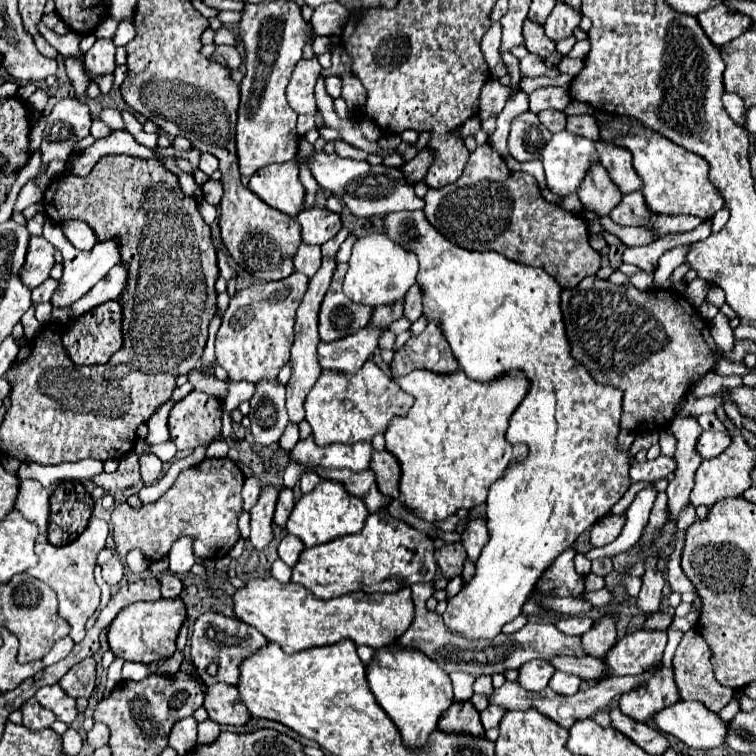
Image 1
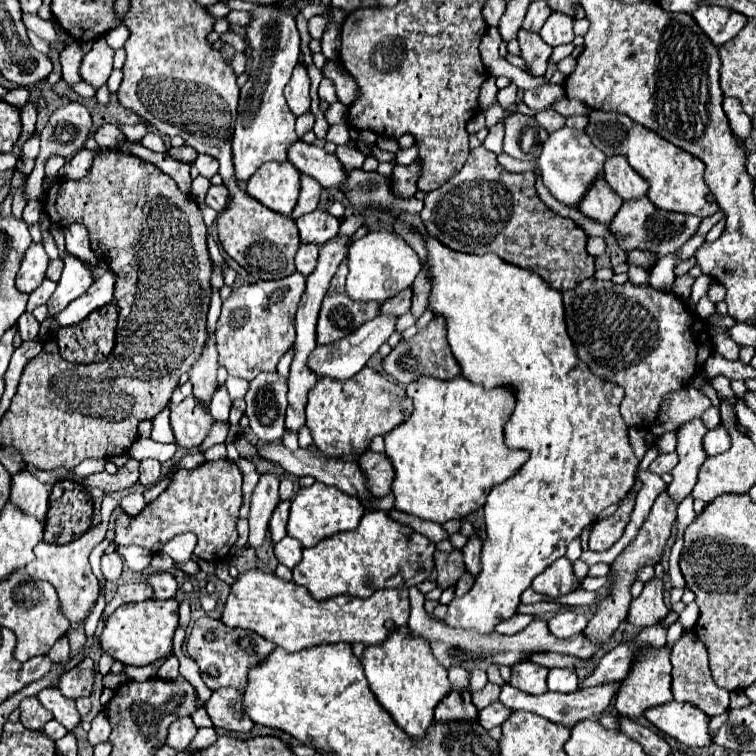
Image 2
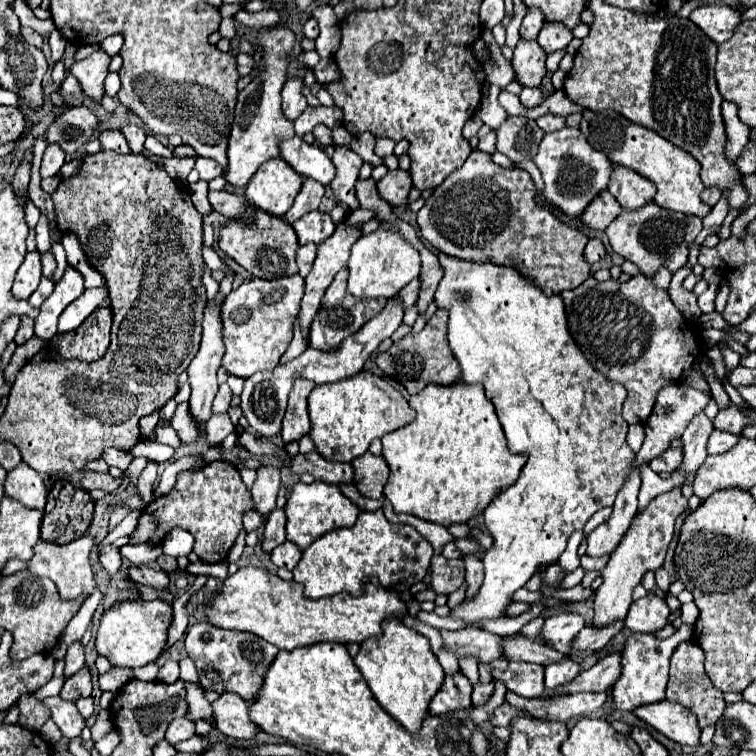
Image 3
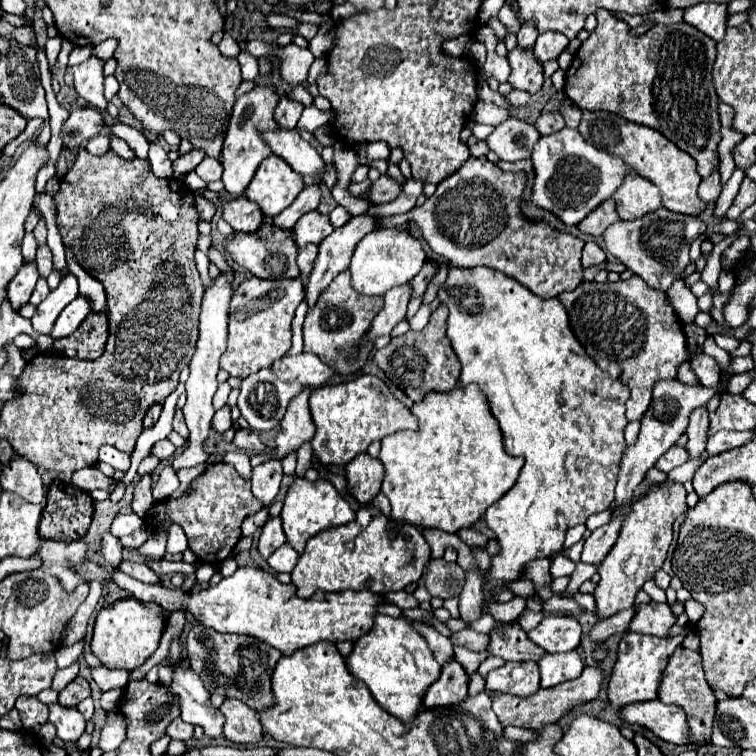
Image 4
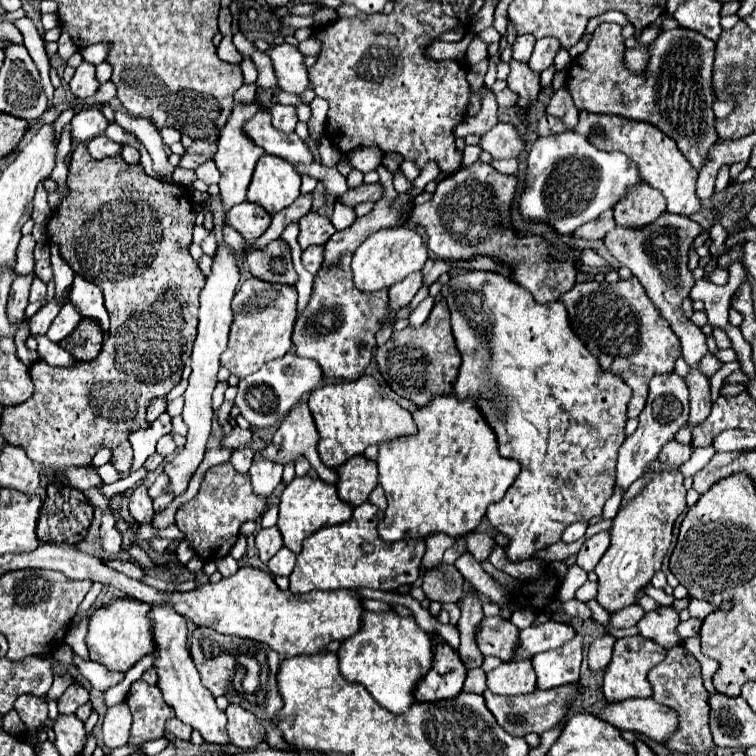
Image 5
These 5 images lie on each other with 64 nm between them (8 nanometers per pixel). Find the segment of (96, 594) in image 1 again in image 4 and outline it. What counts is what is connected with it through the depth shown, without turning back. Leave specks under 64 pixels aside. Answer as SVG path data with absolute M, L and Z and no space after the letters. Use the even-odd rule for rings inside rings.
M54 540L42 542L38 552L40 556L44 556L44 564L40 568L56 576L66 592L74 592L78 584L86 582L84 576L76 576L76 564L80 564L80 560L86 560L86 550L88 544L84 540L68 544ZM76 660L72 666L68 666L68 668L64 668L64 670L58 670L56 676L54 676L52 688L56 688L56 690L60 692L66 684L70 684L70 682L78 676L78 670L80 670L80 662L78 662L78 660Z

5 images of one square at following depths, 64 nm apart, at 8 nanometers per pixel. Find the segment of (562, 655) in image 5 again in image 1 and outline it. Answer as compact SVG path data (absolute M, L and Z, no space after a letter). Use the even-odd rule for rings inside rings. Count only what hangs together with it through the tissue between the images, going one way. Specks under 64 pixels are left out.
M556 672L548 686L562 696L572 696L580 690L580 684L582 684L582 680L578 676L572 676L572 674L566 674L566 672Z

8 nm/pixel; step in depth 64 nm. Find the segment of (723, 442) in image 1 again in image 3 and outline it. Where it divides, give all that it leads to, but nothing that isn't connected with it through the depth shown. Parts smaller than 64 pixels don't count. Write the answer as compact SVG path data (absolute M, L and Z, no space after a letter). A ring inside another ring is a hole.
M714 430L708 438L708 454L728 452L736 442L738 442L738 436L734 436L730 432L724 432L724 430Z

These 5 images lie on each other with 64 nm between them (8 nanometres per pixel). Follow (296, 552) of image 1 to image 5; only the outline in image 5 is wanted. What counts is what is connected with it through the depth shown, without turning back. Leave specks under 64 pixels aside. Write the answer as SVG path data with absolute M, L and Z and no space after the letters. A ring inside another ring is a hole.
M280 548L280 550L270 558L268 568L270 568L270 572L276 574L276 576L290 576L290 572L292 572L292 568L294 568L294 558L296 558L296 554L294 554L292 550Z

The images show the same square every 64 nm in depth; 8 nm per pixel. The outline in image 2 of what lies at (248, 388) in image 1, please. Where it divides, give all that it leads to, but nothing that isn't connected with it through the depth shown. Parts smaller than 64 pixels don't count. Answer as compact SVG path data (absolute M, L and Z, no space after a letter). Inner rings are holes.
M228 376L226 388L228 388L230 400L234 402L236 398L244 398L244 392L248 392L248 384L250 384L250 382L246 382L246 380L242 380L242 378L232 378L232 376Z

